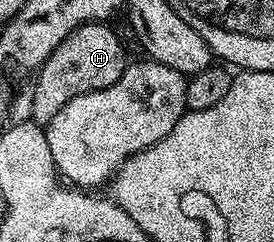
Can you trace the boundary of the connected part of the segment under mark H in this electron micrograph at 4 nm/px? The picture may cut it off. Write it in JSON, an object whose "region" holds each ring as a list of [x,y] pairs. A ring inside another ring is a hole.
{"region":[[[91,21],[82,27],[78,27],[54,51],[44,60],[38,72],[35,74],[36,86],[32,89],[32,113],[31,120],[37,125],[47,126],[54,115],[70,99],[74,99],[83,93],[98,91],[110,87],[110,83],[118,83],[118,79],[124,74],[126,60],[124,61],[124,45],[120,37],[111,29],[111,24],[103,21]]]}

